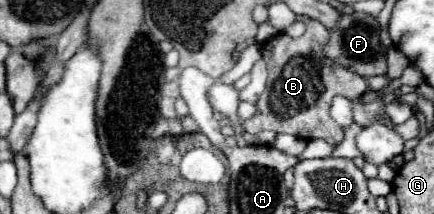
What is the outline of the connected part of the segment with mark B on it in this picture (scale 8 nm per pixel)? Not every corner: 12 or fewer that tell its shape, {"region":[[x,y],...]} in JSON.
{"region":[[329,31],[261,45],[269,79],[247,133],[343,141],[335,95],[357,99],[363,77],[333,67]]}

